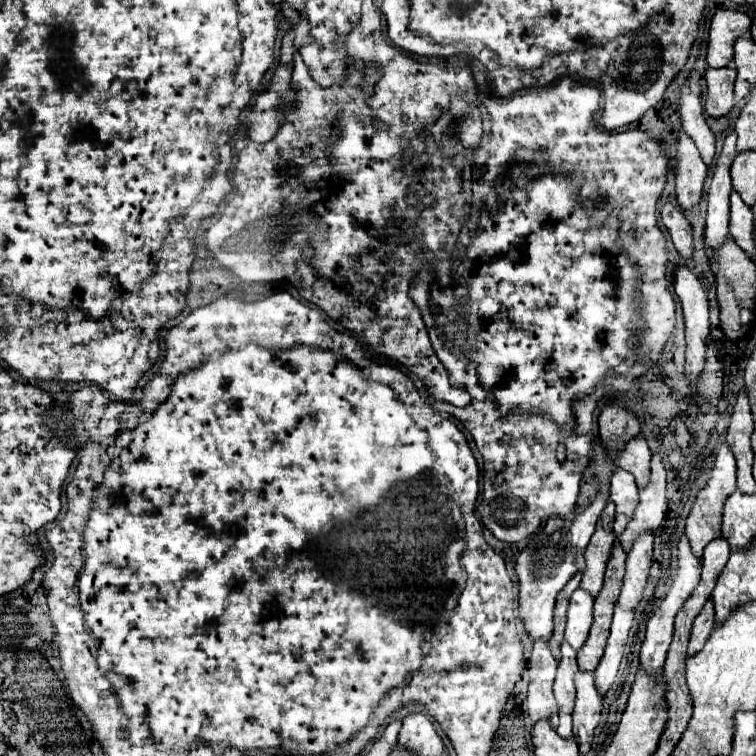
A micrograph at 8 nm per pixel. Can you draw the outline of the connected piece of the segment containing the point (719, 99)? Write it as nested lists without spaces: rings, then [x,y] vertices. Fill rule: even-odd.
[[[707,68],[705,80],[707,80],[707,102],[705,112],[709,116],[725,116],[735,106],[733,96],[733,82],[735,82],[735,68]]]

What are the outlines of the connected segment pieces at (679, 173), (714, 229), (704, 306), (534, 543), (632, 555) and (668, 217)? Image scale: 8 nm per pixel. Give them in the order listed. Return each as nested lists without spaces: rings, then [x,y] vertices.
[[[681,130],[677,138],[677,156],[675,156],[675,190],[677,202],[683,208],[695,206],[701,200],[703,182],[707,176],[707,166],[699,156],[693,140]]]
[[[735,132],[725,138],[723,150],[717,158],[711,186],[707,192],[707,224],[705,224],[705,244],[715,248],[729,236],[729,192],[731,192],[731,176],[729,166],[737,154],[735,150]]]
[[[683,264],[675,272],[675,294],[681,300],[685,316],[685,338],[687,338],[687,364],[685,372],[691,382],[703,372],[705,362],[705,338],[709,334],[709,302],[701,288],[699,278]]]
[[[597,492],[593,502],[583,508],[575,518],[571,520],[547,520],[541,530],[537,530],[525,550],[517,558],[517,578],[519,578],[519,610],[521,618],[525,622],[527,634],[537,640],[549,640],[553,632],[553,606],[555,596],[559,590],[575,576],[575,572],[583,570],[585,558],[583,552],[591,540],[591,534],[595,532],[595,524],[599,514],[603,512],[609,496],[605,492]]]
[[[641,532],[635,538],[631,552],[627,556],[623,586],[619,594],[619,604],[623,604],[623,608],[635,608],[643,598],[643,588],[651,566],[651,554],[653,554],[653,532]]]
[[[667,202],[663,208],[661,208],[661,220],[665,224],[665,228],[669,230],[671,234],[671,240],[673,240],[673,246],[675,250],[683,256],[683,258],[691,258],[693,254],[693,238],[691,238],[691,226],[687,222],[687,218],[683,216],[681,208]]]

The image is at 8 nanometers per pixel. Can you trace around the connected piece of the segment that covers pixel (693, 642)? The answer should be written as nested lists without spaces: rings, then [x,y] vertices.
[[[709,598],[693,622],[691,638],[689,638],[689,656],[693,656],[695,652],[699,652],[699,648],[703,648],[713,626],[715,626],[715,608],[713,608],[713,602]]]

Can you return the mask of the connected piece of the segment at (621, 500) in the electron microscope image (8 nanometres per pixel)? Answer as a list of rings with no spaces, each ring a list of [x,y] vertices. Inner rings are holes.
[[[615,468],[613,476],[611,476],[609,492],[611,492],[611,500],[617,506],[617,514],[615,514],[615,520],[613,520],[613,530],[615,530],[617,536],[621,536],[623,528],[627,526],[627,520],[631,520],[631,512],[635,510],[635,504],[639,502],[635,478],[629,472],[625,472],[621,468]]]

